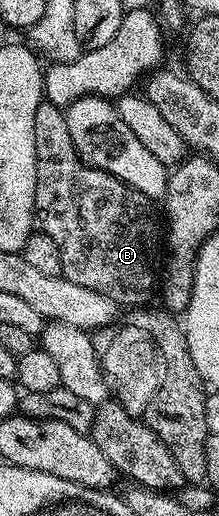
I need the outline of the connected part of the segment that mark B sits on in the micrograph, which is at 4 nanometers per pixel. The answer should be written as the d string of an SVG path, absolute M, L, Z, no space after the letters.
M42 101L39 109L35 109L35 157L37 158L37 184L35 185L35 197L33 198L33 217L35 220L36 230L42 231L47 237L51 237L51 241L55 241L55 245L59 245L59 253L63 257L63 269L61 274L65 278L75 281L75 285L83 285L83 289L95 289L95 293L103 293L107 297L111 297L118 305L125 303L137 303L133 305L141 305L145 298L153 291L153 286L158 286L159 275L157 279L157 254L160 253L161 247L163 251L163 235L157 231L153 231L153 207L149 196L139 193L131 185L127 185L123 181L119 181L111 173L107 173L98 167L90 167L89 164L81 160L77 155L75 145L71 141L71 133L67 129L67 121L62 108L55 104Z

